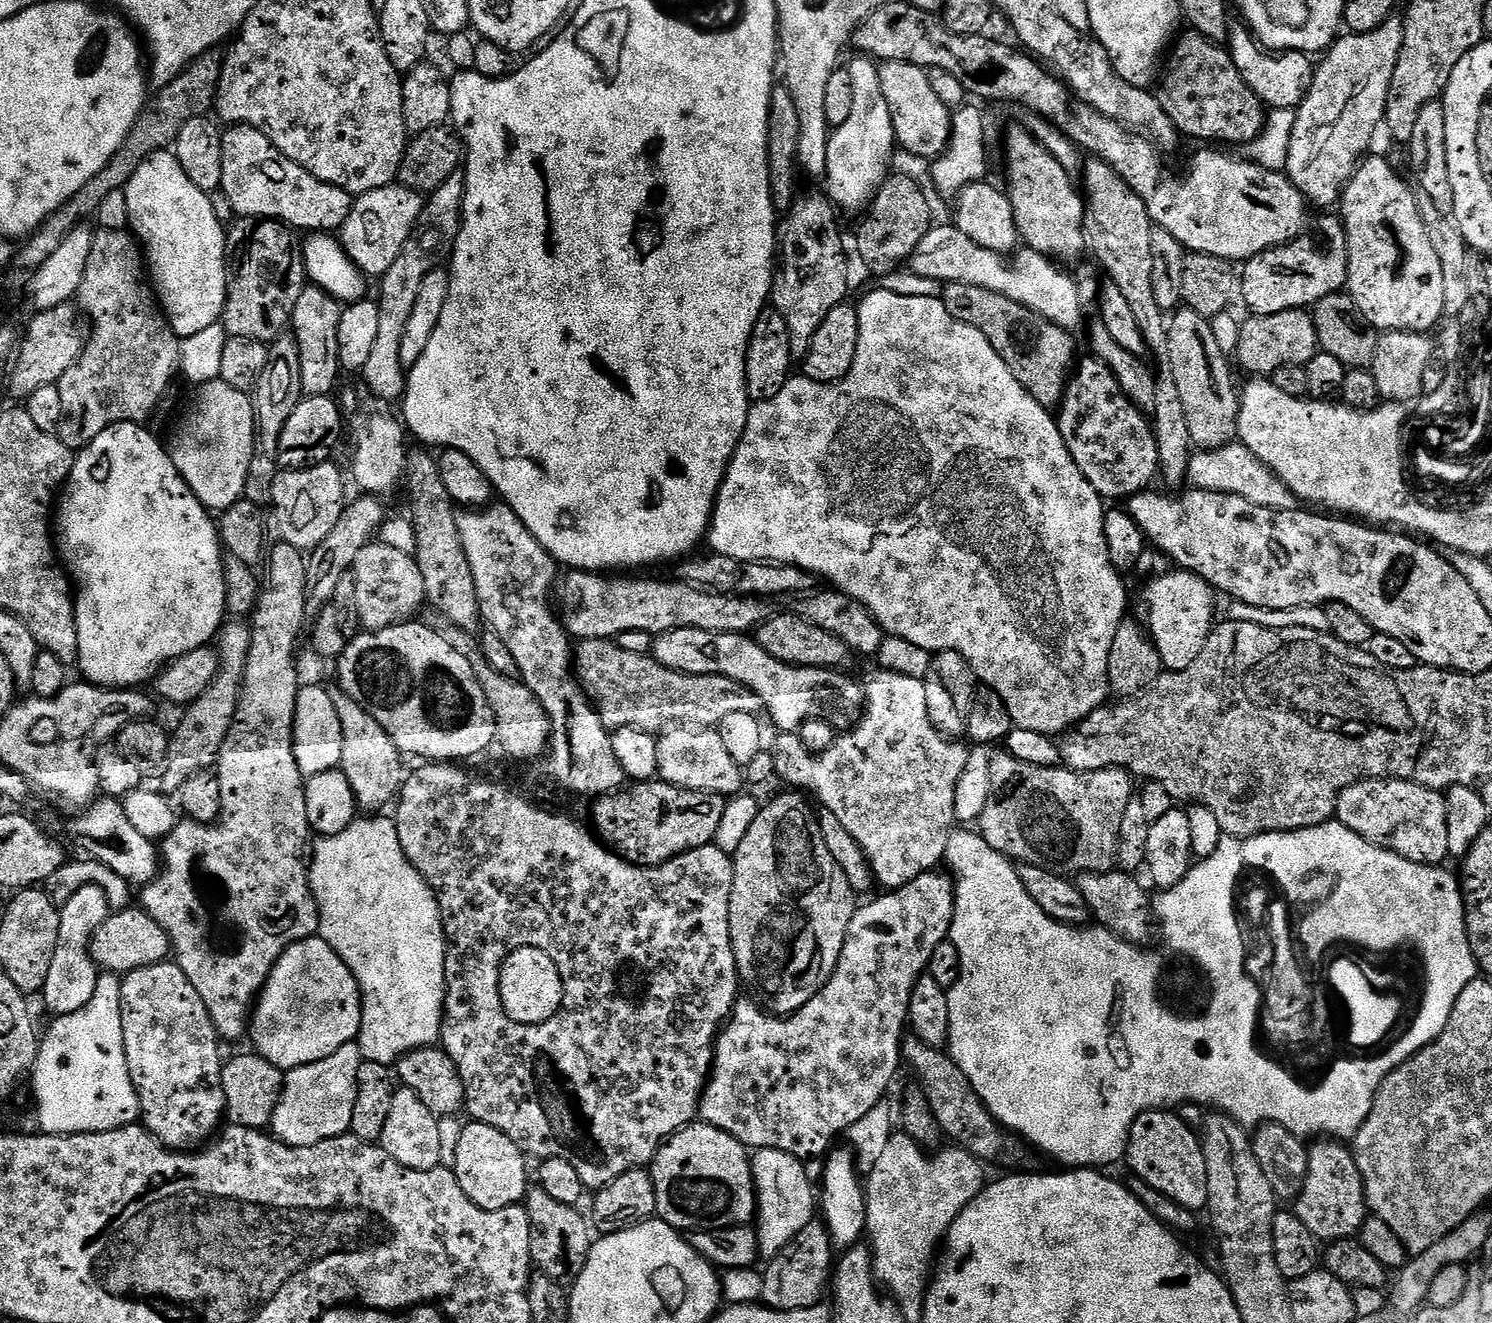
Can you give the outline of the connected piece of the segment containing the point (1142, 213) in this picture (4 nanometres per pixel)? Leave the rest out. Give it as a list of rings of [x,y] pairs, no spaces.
[[[1095,158],[1085,159],[1085,164],[1083,161],[1082,172],[1084,168],[1084,190],[1082,188],[1082,201],[1084,203],[1084,242],[1087,248],[1087,251],[1092,252],[1092,256],[1097,260],[1098,263],[1104,267],[1104,272],[1108,275],[1107,279],[1114,286],[1118,286],[1118,290],[1122,290],[1123,297],[1126,298],[1126,302],[1130,305],[1130,311],[1134,314],[1134,318],[1138,321],[1138,330],[1142,330],[1142,338],[1144,339],[1144,347],[1149,353],[1153,352],[1156,355],[1156,360],[1160,363],[1160,366],[1167,365],[1168,363],[1168,320],[1166,319],[1166,314],[1161,311],[1158,306],[1158,302],[1154,302],[1154,278],[1152,277],[1152,255],[1150,254],[1150,238],[1152,237],[1153,223],[1150,217],[1148,217],[1148,211],[1146,206],[1142,202],[1142,198],[1138,198],[1138,194],[1134,194],[1125,182],[1117,173],[1109,166],[1102,162],[1101,160]]]

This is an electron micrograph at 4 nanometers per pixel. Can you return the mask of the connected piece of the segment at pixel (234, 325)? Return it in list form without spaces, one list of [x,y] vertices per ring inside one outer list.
[[[240,218],[227,229],[224,241],[224,264],[228,268],[228,293],[222,323],[229,336],[250,338],[268,344],[291,325],[298,294],[302,294],[302,290],[306,287],[304,258],[295,238],[297,239],[293,229],[278,220]]]

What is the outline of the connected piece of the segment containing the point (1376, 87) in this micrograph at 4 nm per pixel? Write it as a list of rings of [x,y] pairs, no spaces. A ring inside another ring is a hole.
[[[1393,14],[1388,17],[1386,22],[1382,22],[1382,26],[1378,30],[1341,35],[1333,43],[1332,47],[1323,53],[1322,59],[1324,61],[1315,65],[1310,90],[1306,94],[1306,98],[1300,103],[1300,107],[1295,109],[1296,121],[1294,122],[1294,134],[1290,134],[1290,154],[1288,155],[1288,167],[1286,169],[1288,181],[1300,191],[1309,205],[1315,206],[1317,204],[1318,207],[1324,208],[1320,210],[1328,210],[1331,209],[1328,208],[1331,204],[1333,207],[1339,201],[1344,194],[1344,188],[1347,186],[1348,181],[1352,179],[1358,165],[1361,163],[1362,157],[1365,155],[1363,152],[1367,150],[1368,143],[1371,142],[1372,135],[1376,132],[1376,127],[1379,129],[1383,125],[1386,98],[1390,94],[1390,78],[1394,78],[1394,66],[1398,66],[1398,54],[1402,50],[1403,37],[1404,21],[1399,15]]]

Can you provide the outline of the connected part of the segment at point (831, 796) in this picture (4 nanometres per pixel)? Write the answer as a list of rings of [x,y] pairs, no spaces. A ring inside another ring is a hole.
[[[875,671],[862,680],[864,709],[855,728],[837,735],[836,741],[825,752],[808,752],[796,732],[780,732],[777,740],[770,744],[770,751],[775,775],[784,779],[788,786],[805,793],[813,792],[816,796],[828,796],[826,808],[860,844],[875,883],[879,887],[881,884],[881,889],[895,890],[922,873],[933,871],[936,863],[944,860],[944,851],[956,820],[955,790],[966,766],[969,749],[963,748],[955,739],[943,736],[932,725],[926,710],[923,680],[905,674]]]

